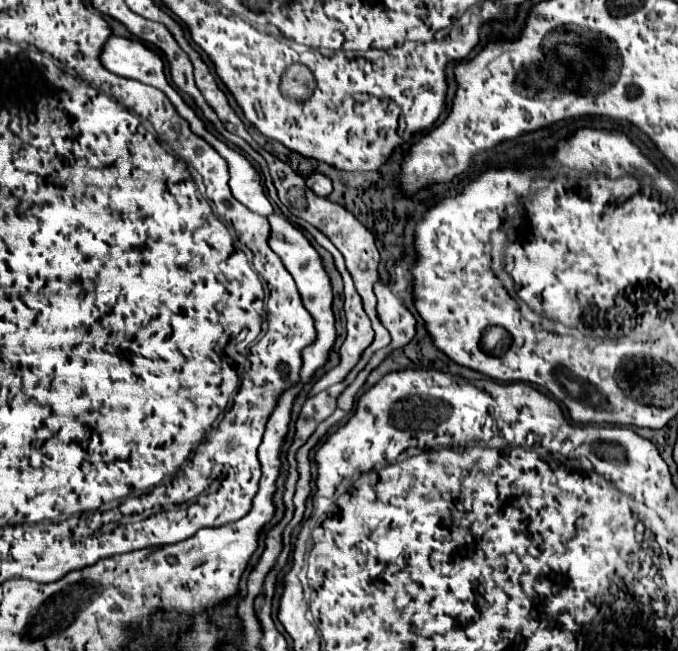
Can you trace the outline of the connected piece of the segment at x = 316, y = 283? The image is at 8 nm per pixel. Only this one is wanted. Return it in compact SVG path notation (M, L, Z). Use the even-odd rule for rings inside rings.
M271 214L269 216L269 226L271 226L271 234L269 234L269 248L281 258L283 266L287 268L287 272L293 276L297 290L301 294L303 306L309 310L309 314L315 320L315 330L317 330L317 338L313 340L313 344L309 344L301 356L303 356L303 366L301 366L301 378L305 378L305 382L311 380L311 376L315 374L317 368L321 368L327 358L329 358L329 350L335 342L335 318L333 318L333 310L331 310L331 302L333 302L333 294L331 294L331 282L329 276L321 264L321 258L317 254L317 250L309 244L309 240L301 234L301 230L297 230L295 226L291 226L287 222L285 216L277 216Z

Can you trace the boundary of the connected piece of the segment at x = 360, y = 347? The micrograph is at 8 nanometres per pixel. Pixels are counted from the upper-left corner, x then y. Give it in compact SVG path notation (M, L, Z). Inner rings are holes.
M309 232L315 240L317 240L317 244L319 246L323 246L327 252L331 252L331 256L333 256L333 260L335 260L335 268L339 270L339 274L343 276L343 284L345 284L345 292L343 292L343 310L345 310L345 318L347 318L347 338L345 338L345 342L341 344L341 348L339 348L339 364L335 366L335 368L331 368L329 372L325 372L313 386L311 386L311 390L307 392L307 396L313 396L313 394L317 394L317 392L321 392L321 390L325 390L325 388L329 388L329 386L333 386L333 384L337 384L337 382L341 382L347 374L349 374L349 370L357 364L357 358L361 356L361 352L373 342L373 328L371 328L371 322L369 322L369 318L365 316L365 312L363 312L363 306L361 306L361 298L357 298L357 292L355 292L355 286L353 286L353 280L351 280L351 276L349 276L349 272L345 270L345 262L343 262L343 256L341 256L341 252L325 238L325 234L321 234L321 232Z

